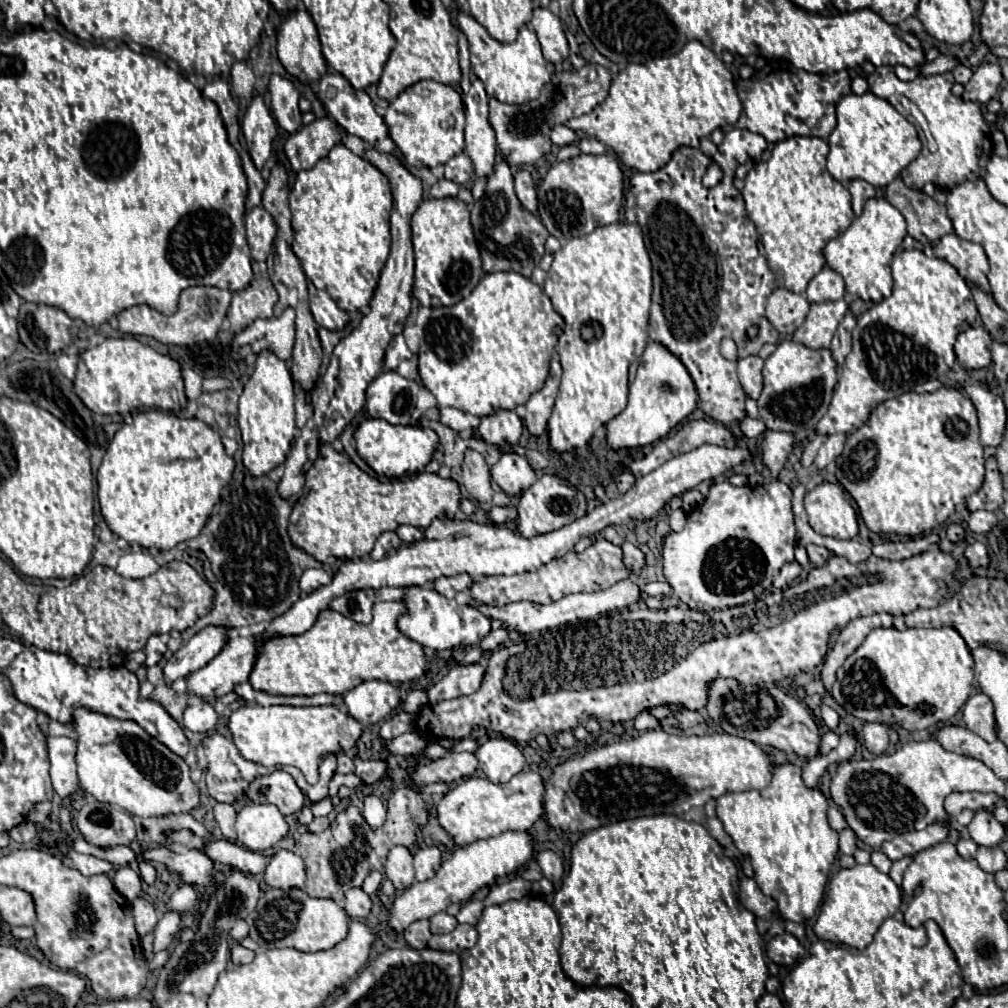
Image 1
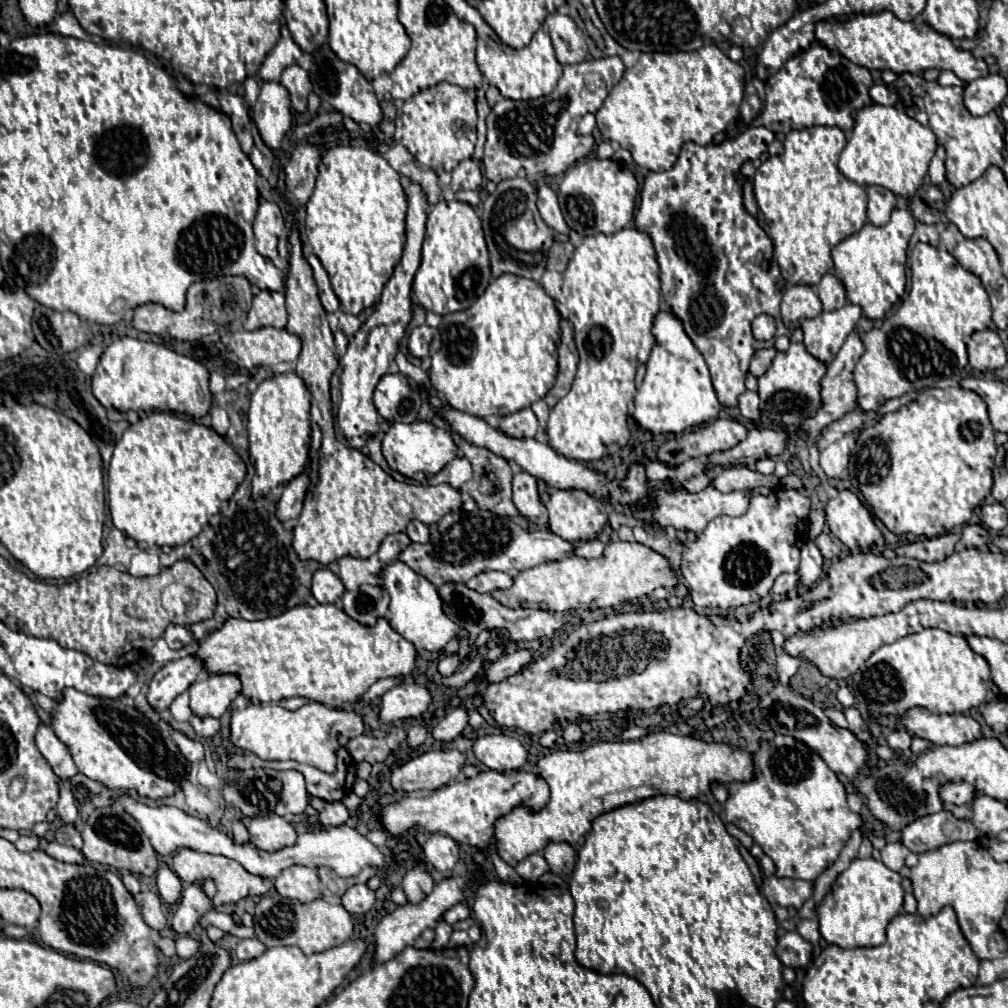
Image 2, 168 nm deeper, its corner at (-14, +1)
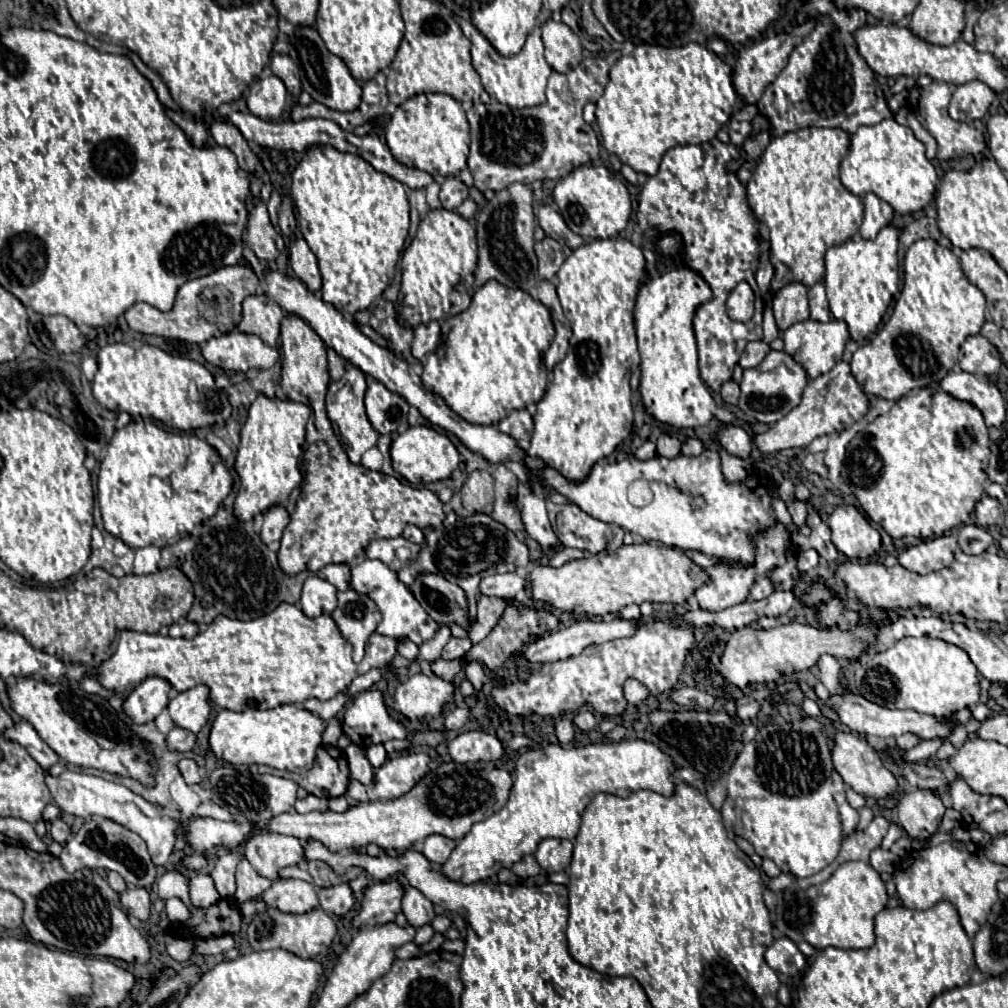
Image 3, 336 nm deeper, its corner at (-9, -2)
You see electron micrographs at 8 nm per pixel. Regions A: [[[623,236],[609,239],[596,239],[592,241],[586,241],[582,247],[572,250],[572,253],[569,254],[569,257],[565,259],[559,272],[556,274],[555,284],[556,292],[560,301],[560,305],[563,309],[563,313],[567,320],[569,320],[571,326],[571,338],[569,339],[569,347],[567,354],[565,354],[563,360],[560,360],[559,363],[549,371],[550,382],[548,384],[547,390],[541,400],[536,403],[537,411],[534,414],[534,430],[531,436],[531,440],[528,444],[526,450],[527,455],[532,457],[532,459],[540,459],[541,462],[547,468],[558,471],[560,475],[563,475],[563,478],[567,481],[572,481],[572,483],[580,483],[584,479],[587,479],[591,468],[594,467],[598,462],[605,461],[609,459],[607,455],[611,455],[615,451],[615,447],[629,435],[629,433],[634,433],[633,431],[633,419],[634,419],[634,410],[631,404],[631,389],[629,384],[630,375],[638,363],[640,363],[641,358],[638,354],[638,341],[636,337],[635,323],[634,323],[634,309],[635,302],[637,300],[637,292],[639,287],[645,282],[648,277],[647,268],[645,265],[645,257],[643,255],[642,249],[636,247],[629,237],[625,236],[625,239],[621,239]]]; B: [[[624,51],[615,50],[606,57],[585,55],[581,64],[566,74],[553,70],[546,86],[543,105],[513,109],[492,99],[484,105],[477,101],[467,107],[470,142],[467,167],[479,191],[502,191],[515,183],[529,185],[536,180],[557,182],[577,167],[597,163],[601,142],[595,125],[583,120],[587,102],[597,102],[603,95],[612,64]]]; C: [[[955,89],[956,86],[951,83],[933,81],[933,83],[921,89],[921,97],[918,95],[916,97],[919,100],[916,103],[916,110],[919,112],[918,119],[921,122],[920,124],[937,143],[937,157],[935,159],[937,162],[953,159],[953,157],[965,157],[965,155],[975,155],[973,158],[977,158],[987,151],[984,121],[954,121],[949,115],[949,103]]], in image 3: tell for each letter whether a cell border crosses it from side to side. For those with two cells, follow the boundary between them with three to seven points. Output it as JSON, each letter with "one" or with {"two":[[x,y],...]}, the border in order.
{"A":"one","B":"one","C":"one"}

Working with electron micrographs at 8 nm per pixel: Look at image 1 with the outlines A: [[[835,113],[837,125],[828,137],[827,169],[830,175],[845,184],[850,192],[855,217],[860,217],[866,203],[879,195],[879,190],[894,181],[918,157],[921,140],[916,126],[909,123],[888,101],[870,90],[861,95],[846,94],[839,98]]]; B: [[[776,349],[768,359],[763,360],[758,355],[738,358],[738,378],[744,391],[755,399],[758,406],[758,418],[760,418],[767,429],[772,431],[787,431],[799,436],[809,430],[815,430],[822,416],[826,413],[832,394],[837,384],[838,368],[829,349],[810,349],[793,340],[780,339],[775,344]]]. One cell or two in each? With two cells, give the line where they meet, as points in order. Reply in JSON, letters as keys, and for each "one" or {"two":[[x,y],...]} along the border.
{"A":{"two":[[846,185],[851,180],[860,178],[879,189]]},"B":{"two":[[764,360],[761,368],[762,386],[757,399]]}}

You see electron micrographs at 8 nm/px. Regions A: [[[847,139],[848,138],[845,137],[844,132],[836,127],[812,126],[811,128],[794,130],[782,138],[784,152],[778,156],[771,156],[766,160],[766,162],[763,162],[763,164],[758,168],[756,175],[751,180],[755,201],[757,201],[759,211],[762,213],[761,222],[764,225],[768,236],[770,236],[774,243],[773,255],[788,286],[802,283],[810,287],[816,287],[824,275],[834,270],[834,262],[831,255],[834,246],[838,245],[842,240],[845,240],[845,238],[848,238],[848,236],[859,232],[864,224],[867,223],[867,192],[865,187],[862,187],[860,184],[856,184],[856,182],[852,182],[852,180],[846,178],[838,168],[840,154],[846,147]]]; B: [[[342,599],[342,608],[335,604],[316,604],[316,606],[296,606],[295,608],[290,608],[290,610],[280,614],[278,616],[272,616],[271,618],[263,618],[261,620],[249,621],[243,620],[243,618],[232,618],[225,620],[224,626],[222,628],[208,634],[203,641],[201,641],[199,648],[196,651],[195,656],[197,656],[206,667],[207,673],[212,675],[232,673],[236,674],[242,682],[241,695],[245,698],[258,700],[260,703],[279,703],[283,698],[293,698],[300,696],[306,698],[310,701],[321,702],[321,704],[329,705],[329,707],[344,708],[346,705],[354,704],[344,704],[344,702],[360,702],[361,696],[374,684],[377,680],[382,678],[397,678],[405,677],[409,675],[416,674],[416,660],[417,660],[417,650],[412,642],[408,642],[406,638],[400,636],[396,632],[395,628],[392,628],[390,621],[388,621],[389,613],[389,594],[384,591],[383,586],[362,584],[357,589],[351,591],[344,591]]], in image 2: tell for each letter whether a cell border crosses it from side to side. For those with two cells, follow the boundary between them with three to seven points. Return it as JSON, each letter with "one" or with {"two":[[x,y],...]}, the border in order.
{"A":"one","B":{"two":[[341,609],[366,625],[374,625],[381,617],[386,617]]}}

